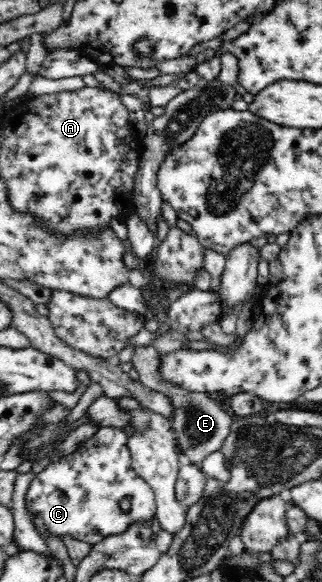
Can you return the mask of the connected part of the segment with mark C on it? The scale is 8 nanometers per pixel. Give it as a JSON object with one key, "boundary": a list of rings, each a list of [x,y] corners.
{"boundary":[[[116,427],[98,428],[96,433],[74,452],[54,460],[44,470],[35,474],[27,487],[24,505],[42,539],[47,542],[51,536],[63,539],[68,535],[94,545],[108,536],[125,533],[130,525],[142,524],[156,517],[154,491],[133,469],[132,457],[127,447],[128,437],[128,434]]]}

